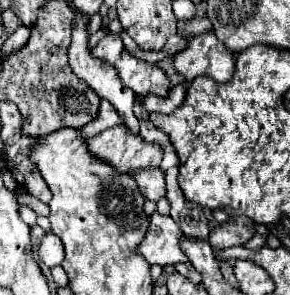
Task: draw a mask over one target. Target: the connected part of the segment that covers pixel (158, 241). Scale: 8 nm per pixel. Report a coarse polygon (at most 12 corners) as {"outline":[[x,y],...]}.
{"outline":[[151,214],[137,252],[149,264],[189,262],[181,228],[171,216]]}

